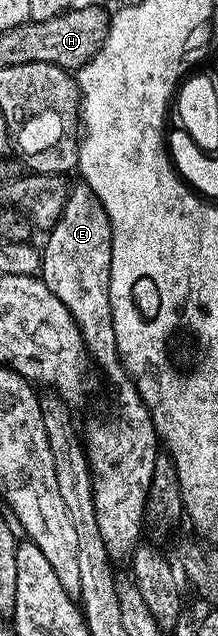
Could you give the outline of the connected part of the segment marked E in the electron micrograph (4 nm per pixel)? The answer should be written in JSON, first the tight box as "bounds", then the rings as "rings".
{"bounds":[42,181,158,560],"rings":[[[80,181],[77,184],[77,187],[71,188],[70,194],[64,201],[64,208],[61,209],[61,217],[56,227],[47,232],[48,240],[45,241],[44,247],[42,246],[42,278],[50,293],[54,293],[54,297],[58,297],[62,305],[66,305],[70,317],[78,325],[84,348],[88,351],[89,360],[94,361],[95,370],[99,374],[101,371],[105,381],[112,386],[112,403],[116,406],[116,419],[100,419],[97,423],[86,424],[82,427],[82,442],[84,455],[88,458],[88,468],[92,474],[92,496],[98,521],[98,533],[102,533],[102,541],[113,560],[127,560],[142,539],[140,531],[142,535],[144,507],[154,477],[154,461],[158,454],[158,436],[148,407],[138,393],[136,382],[128,376],[128,370],[120,360],[118,341],[114,337],[112,306],[108,296],[110,257],[112,256],[110,221],[106,217],[106,209],[102,201],[91,191],[87,183]]]}

